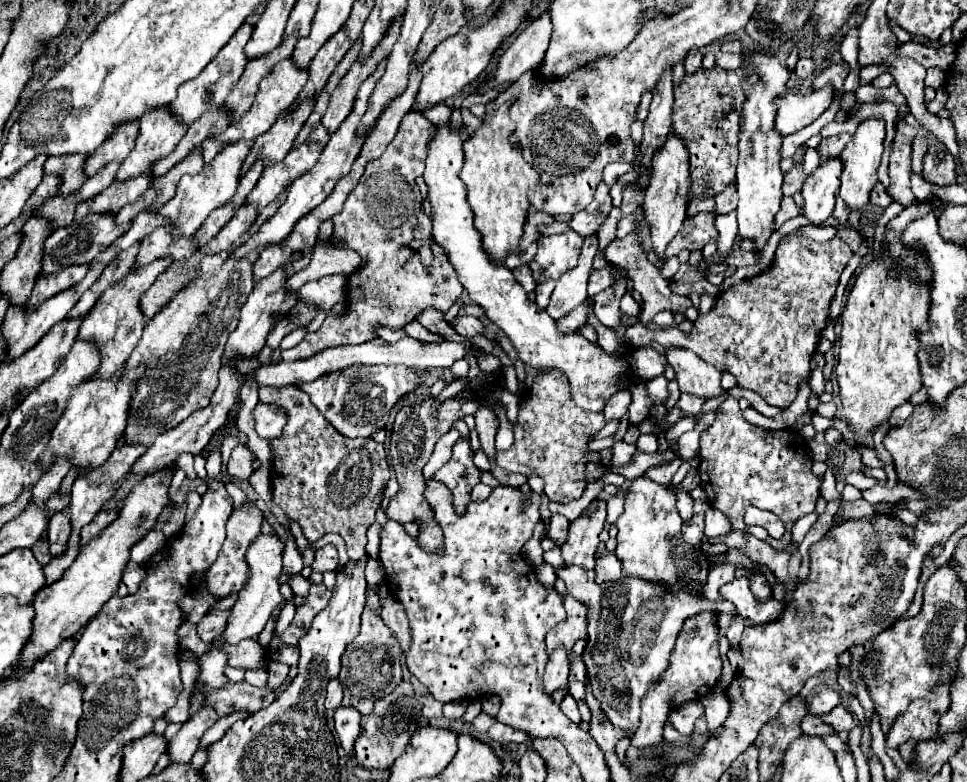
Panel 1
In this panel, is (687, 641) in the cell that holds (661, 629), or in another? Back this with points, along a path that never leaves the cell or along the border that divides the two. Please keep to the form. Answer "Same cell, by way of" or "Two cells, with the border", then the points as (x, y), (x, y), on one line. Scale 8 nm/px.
Two cells, with the border (653, 686), (658, 681), (660, 674), (668, 667), (670, 654), (674, 649), (683, 625), (689, 619), (696, 617), (700, 612), (716, 612), (717, 614)

